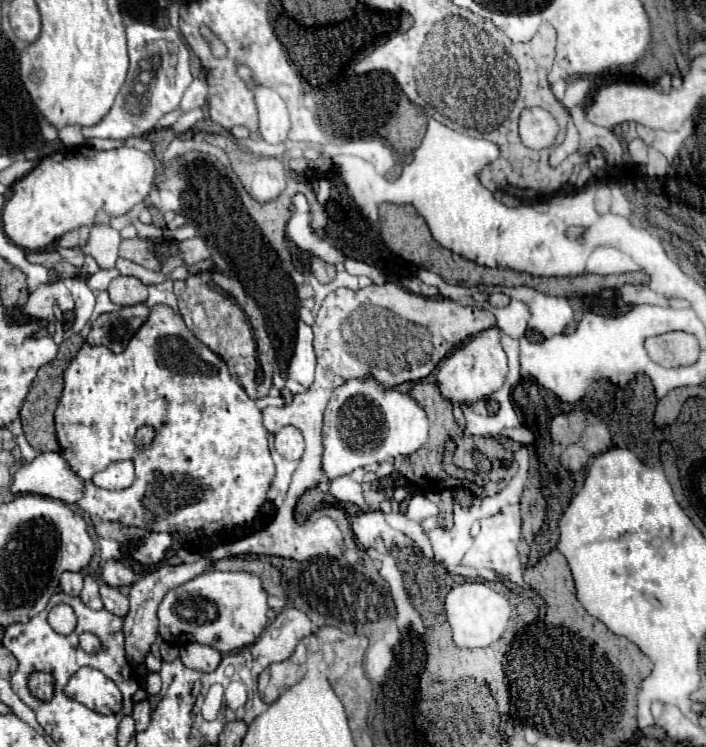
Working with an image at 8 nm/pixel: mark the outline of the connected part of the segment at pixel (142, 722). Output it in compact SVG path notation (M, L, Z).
M148 699L138 701L138 703L134 705L132 719L134 719L134 723L136 723L136 731L144 731L144 729L148 727L148 723L150 723L150 703L148 703Z

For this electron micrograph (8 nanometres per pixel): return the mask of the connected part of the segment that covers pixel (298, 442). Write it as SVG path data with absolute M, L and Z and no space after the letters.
M284 427L280 433L276 433L274 449L284 459L300 459L304 453L304 437L296 427Z

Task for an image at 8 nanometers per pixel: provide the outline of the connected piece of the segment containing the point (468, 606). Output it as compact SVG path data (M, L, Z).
M487 580L462 583L462 585L454 587L446 595L446 611L448 611L448 621L450 621L452 633L454 633L454 643L458 647L466 647L466 649L486 647L490 643L507 641L508 637L514 638L528 624L534 622L539 613L531 599L513 593L500 581Z

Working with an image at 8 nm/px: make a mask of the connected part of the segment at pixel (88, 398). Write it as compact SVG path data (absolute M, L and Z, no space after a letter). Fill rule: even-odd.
M164 305L152 307L148 321L130 339L124 353L114 355L108 347L88 343L80 347L64 369L64 391L54 421L58 453L84 481L84 493L78 507L104 521L118 521L156 533L232 529L258 515L276 475L260 409L246 395L236 377L230 375L228 365L188 331L180 315ZM144 425L152 427L156 435L150 445L138 447L134 437ZM126 459L136 467L136 479L128 489L110 491L92 483L94 473Z

